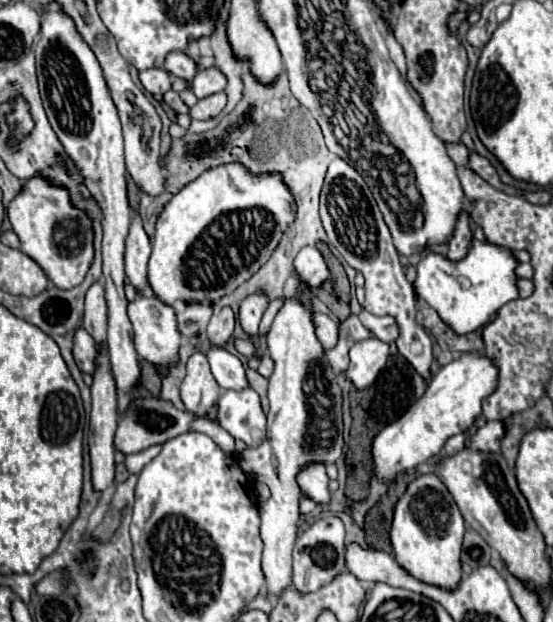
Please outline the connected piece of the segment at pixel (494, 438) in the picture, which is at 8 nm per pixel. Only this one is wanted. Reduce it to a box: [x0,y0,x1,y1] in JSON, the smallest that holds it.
[470,422,502,454]

